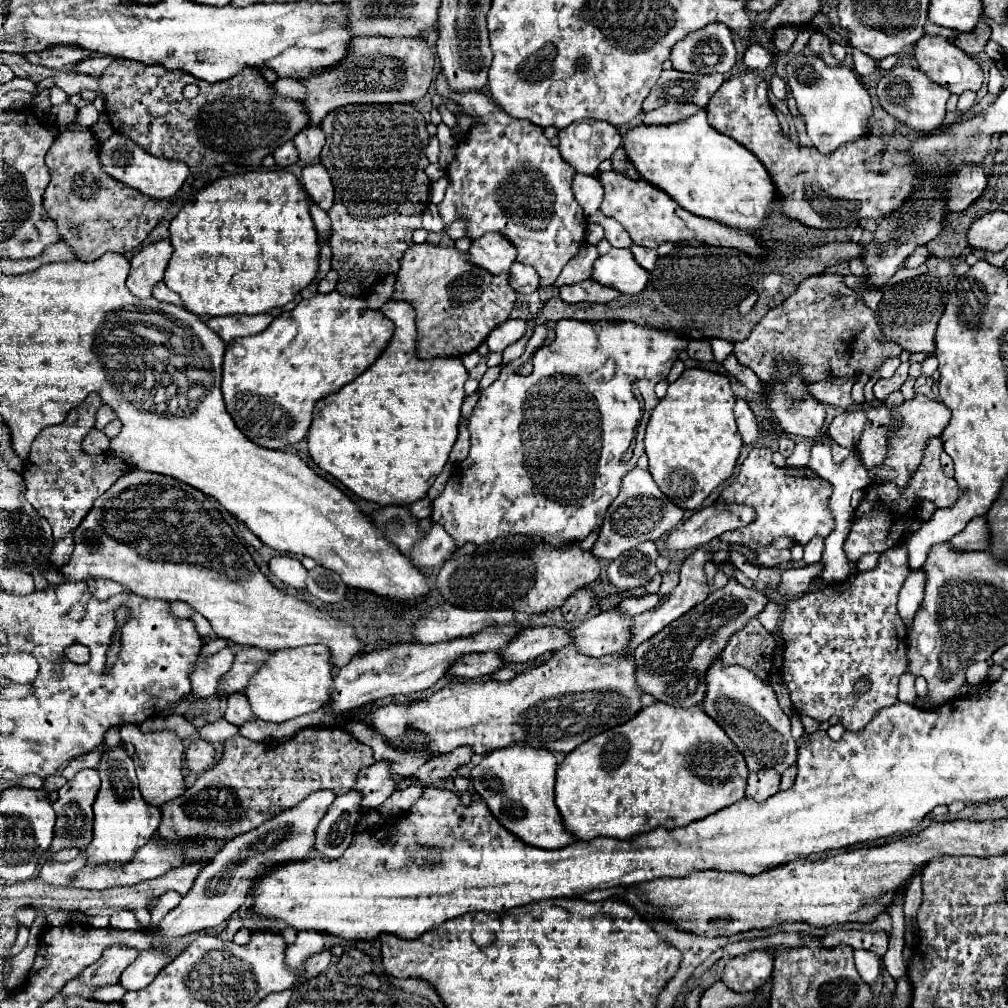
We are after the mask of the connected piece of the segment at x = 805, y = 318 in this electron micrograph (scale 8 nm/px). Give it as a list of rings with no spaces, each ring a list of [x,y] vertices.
[[[842,274],[808,276],[786,302],[768,310],[746,340],[734,344],[738,362],[752,368],[766,384],[774,378],[787,379],[790,364],[800,366],[798,370],[804,382],[860,374],[872,376],[888,358],[896,358],[900,352],[900,344],[892,340],[882,342],[882,330],[876,324],[874,310],[844,284]]]

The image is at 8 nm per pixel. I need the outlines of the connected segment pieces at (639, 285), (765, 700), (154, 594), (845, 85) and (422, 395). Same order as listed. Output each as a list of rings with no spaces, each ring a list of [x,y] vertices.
[[[612,248],[594,262],[592,278],[622,294],[636,294],[648,284],[650,272],[634,260],[630,248]]]
[[[720,660],[708,670],[708,692],[704,698],[704,712],[714,718],[724,732],[734,740],[736,748],[746,758],[750,772],[774,770],[784,774],[796,764],[798,746],[790,734],[790,718],[778,706],[776,694],[770,684],[752,676],[746,668],[722,666]]]
[[[132,470],[116,480],[112,488],[94,502],[92,510],[74,532],[74,552],[70,560],[60,568],[60,574],[68,582],[102,578],[118,582],[130,592],[146,598],[186,602],[204,618],[208,618],[220,638],[232,640],[242,646],[282,650],[308,644],[324,644],[332,650],[336,668],[348,664],[350,658],[358,656],[364,648],[364,644],[354,636],[354,628],[350,624],[336,620],[326,612],[320,612],[308,602],[276,590],[260,572],[246,546],[240,546],[234,530],[228,526],[220,510],[204,492],[176,478],[154,472]]]
[[[796,54],[792,56],[792,70],[788,70],[788,74],[788,86],[798,112],[804,116],[808,138],[820,154],[830,154],[840,144],[854,142],[868,134],[868,126],[874,120],[872,100],[852,68],[830,68],[812,54]]]
[[[390,298],[380,306],[380,312],[396,324],[394,336],[360,376],[344,384],[340,390],[324,396],[316,404],[312,426],[308,430],[308,454],[320,470],[332,474],[348,490],[364,500],[376,502],[380,506],[412,504],[412,500],[418,500],[428,492],[430,478],[434,482],[448,462],[450,450],[458,438],[460,406],[466,398],[464,382],[468,380],[468,370],[460,358],[418,358],[418,334],[414,324],[416,312],[408,300]]]

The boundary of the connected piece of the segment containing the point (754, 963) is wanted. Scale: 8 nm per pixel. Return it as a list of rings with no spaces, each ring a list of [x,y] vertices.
[[[756,950],[744,956],[736,956],[726,964],[722,982],[734,992],[754,992],[770,976],[774,968],[774,958],[766,950]]]

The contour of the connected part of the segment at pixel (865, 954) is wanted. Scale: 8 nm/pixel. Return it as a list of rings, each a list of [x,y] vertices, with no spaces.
[[[854,950],[858,974],[866,984],[872,984],[880,976],[880,958],[868,950]]]

